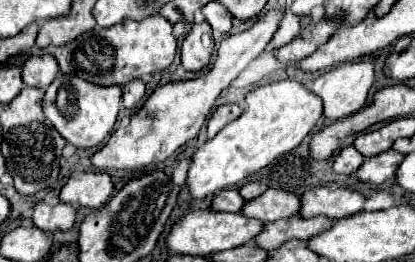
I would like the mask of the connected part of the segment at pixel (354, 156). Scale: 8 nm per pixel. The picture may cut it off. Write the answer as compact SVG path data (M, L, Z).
M346 146L336 154L334 160L334 172L338 174L352 174L356 172L364 162L364 156L354 148L354 146Z

